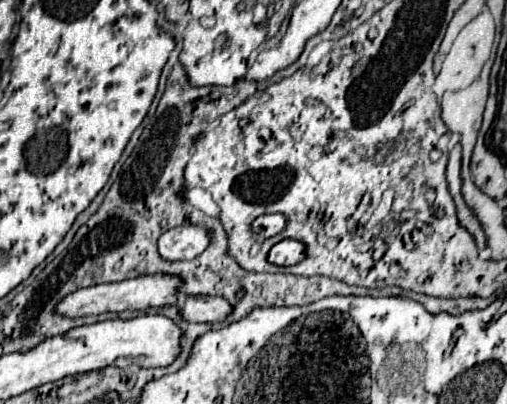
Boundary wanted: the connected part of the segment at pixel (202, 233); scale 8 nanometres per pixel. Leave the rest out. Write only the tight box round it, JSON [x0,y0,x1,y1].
[157,225,209,259]

